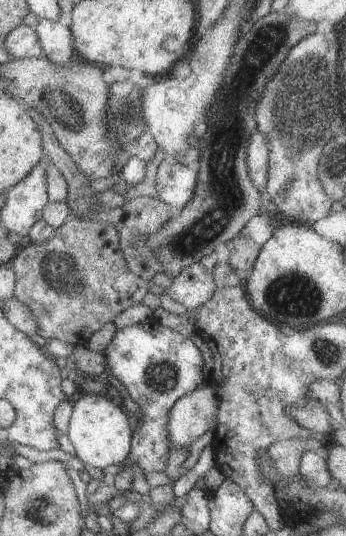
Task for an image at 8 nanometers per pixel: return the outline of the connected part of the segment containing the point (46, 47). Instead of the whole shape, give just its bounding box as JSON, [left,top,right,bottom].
[37,19,74,66]

